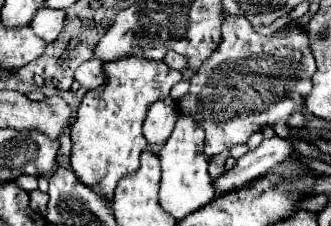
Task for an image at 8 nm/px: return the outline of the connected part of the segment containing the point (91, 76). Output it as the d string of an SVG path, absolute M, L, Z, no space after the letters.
M89 59L83 65L77 67L75 71L75 79L79 81L81 87L85 89L95 89L103 83L103 75L101 75L101 61L97 59Z

